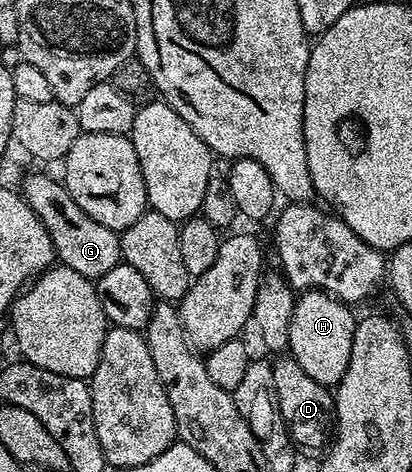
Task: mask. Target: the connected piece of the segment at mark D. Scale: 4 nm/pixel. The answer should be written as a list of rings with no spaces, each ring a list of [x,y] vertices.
[[[281,354],[272,361],[273,373],[275,374],[275,394],[279,394],[279,410],[283,414],[283,422],[289,427],[289,436],[298,449],[321,448],[324,449],[330,443],[335,432],[335,396],[326,385],[315,382],[303,366],[288,354]]]

